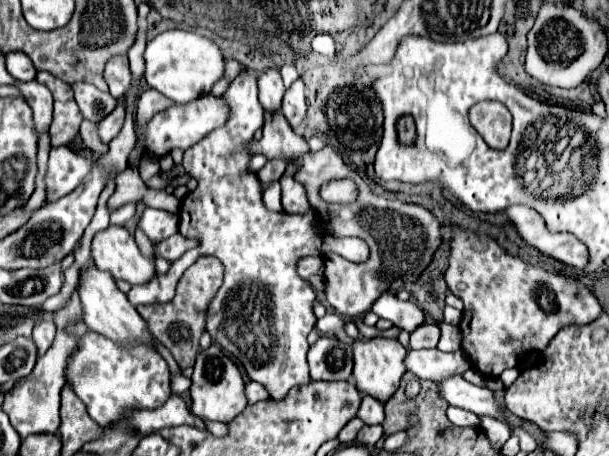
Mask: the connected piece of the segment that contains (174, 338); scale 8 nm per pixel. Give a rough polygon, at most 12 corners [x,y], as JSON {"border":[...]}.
{"border":[[202,256],[172,302],[140,306],[180,368],[194,364],[224,266]]}

